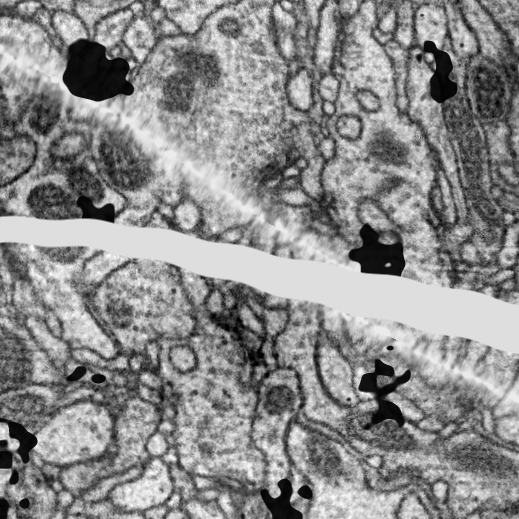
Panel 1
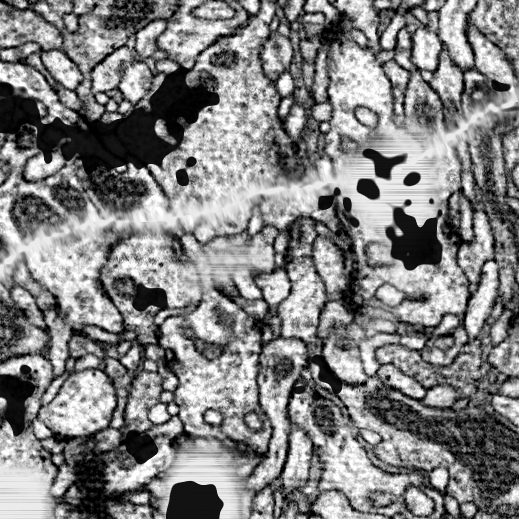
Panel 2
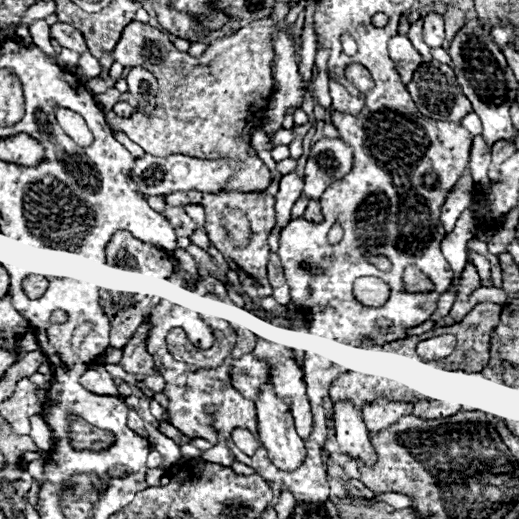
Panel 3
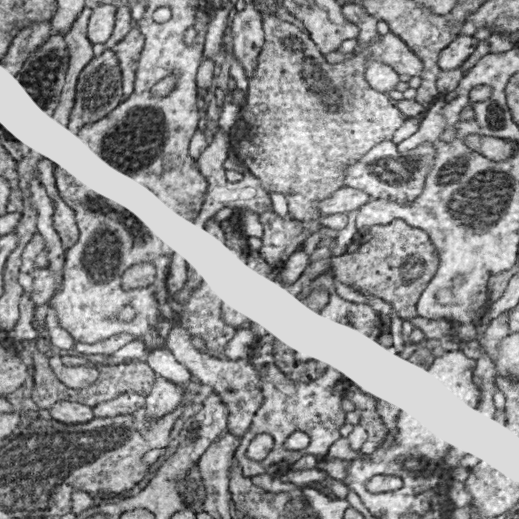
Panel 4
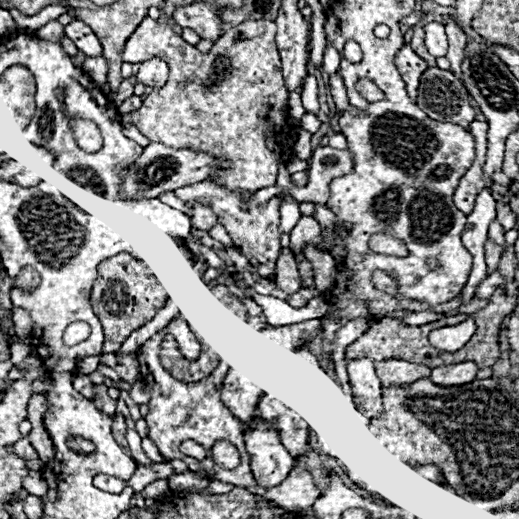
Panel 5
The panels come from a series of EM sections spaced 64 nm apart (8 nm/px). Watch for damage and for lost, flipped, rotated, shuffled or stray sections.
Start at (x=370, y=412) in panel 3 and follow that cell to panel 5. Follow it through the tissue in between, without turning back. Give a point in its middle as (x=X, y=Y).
(x=392, y=370)

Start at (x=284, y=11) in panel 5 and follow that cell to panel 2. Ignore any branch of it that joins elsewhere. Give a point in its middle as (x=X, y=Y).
(x=277, y=53)

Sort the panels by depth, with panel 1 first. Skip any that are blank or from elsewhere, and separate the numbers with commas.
1, 2, 4, 5, 3

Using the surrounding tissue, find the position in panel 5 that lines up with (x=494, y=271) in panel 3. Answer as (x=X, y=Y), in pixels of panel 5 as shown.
(x=513, y=256)

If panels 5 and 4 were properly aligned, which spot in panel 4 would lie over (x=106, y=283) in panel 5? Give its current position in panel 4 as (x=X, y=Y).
(x=418, y=251)

